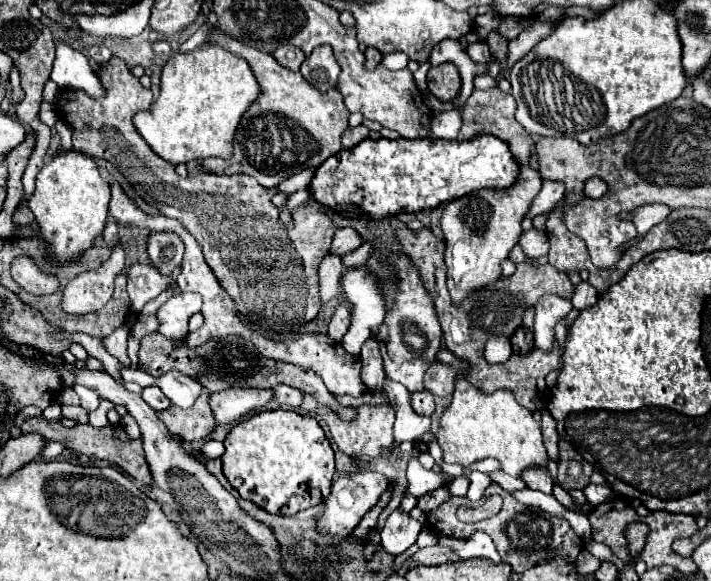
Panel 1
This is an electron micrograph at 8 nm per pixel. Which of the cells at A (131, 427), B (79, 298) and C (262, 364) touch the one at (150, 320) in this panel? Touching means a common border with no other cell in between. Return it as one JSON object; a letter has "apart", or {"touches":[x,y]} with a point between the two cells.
{"A":"apart","B":"apart","C":{"touches":[139,346]}}

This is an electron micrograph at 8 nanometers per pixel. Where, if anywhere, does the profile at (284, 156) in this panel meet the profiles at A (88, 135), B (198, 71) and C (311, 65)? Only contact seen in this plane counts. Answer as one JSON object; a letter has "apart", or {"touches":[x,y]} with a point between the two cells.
{"A":{"touches":[243,173]},"B":{"touches":[247,107]},"C":{"touches":[313,85]}}

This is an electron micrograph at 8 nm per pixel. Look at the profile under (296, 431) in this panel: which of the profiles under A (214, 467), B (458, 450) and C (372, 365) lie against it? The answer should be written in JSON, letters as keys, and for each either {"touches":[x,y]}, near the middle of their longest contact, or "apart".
{"A":{"touches":[224,474]},"B":"apart","C":"apart"}

